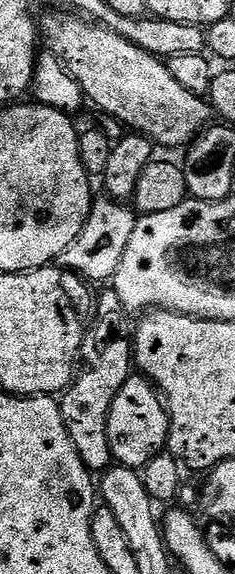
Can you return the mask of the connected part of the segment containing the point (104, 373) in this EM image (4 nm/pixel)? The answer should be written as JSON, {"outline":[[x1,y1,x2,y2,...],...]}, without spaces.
{"outline":[[109,340,101,357,86,372,78,371,73,383,60,393,63,426,67,426,67,434,71,434,71,442,75,442,75,450,79,450,79,458,89,467,90,473,100,474,114,463,107,438,107,418,111,402,115,402,115,394,119,394,119,390,123,390,123,382,129,380,129,364,131,368,130,341]]}

